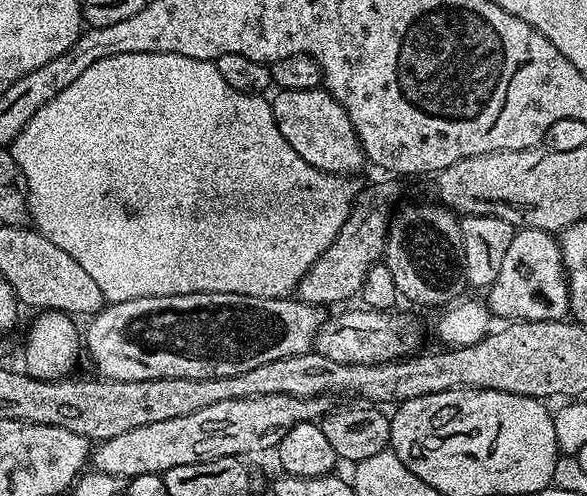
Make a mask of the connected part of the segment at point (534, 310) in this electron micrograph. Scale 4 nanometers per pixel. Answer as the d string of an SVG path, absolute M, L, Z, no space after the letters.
M517 229L502 260L498 280L487 287L489 315L517 322L562 322L569 317L568 280L559 241L549 231Z

